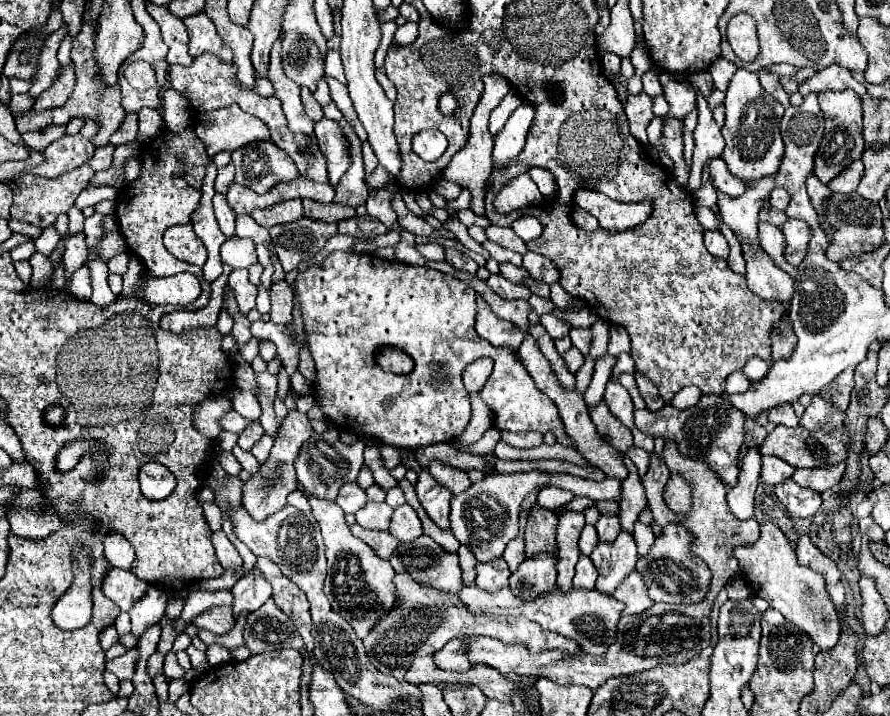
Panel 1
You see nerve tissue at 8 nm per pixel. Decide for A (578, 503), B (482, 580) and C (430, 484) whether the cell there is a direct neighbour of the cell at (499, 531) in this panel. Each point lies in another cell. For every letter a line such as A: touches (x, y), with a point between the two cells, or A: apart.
A: touches (584, 497)
B: touches (490, 560)
C: touches (449, 512)

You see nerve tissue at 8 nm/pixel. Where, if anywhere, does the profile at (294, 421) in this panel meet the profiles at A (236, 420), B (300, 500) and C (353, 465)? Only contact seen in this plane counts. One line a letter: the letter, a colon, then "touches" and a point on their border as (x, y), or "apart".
A: apart
B: touches (288, 495)
C: touches (297, 457)

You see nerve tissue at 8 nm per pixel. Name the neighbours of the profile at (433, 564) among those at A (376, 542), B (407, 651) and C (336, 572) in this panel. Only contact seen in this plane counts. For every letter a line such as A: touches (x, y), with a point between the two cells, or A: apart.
A: touches (395, 551)
B: touches (424, 584)
C: touches (391, 566)

